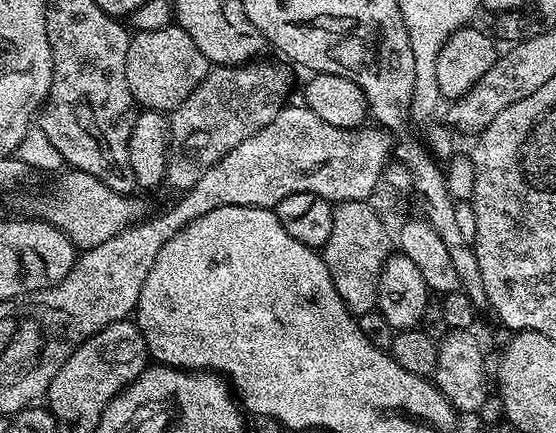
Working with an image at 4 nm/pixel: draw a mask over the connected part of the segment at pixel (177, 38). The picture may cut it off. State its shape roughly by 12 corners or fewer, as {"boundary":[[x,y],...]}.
{"boundary":[[176,24],[136,31],[127,88],[146,110],[172,112],[211,63]]}

